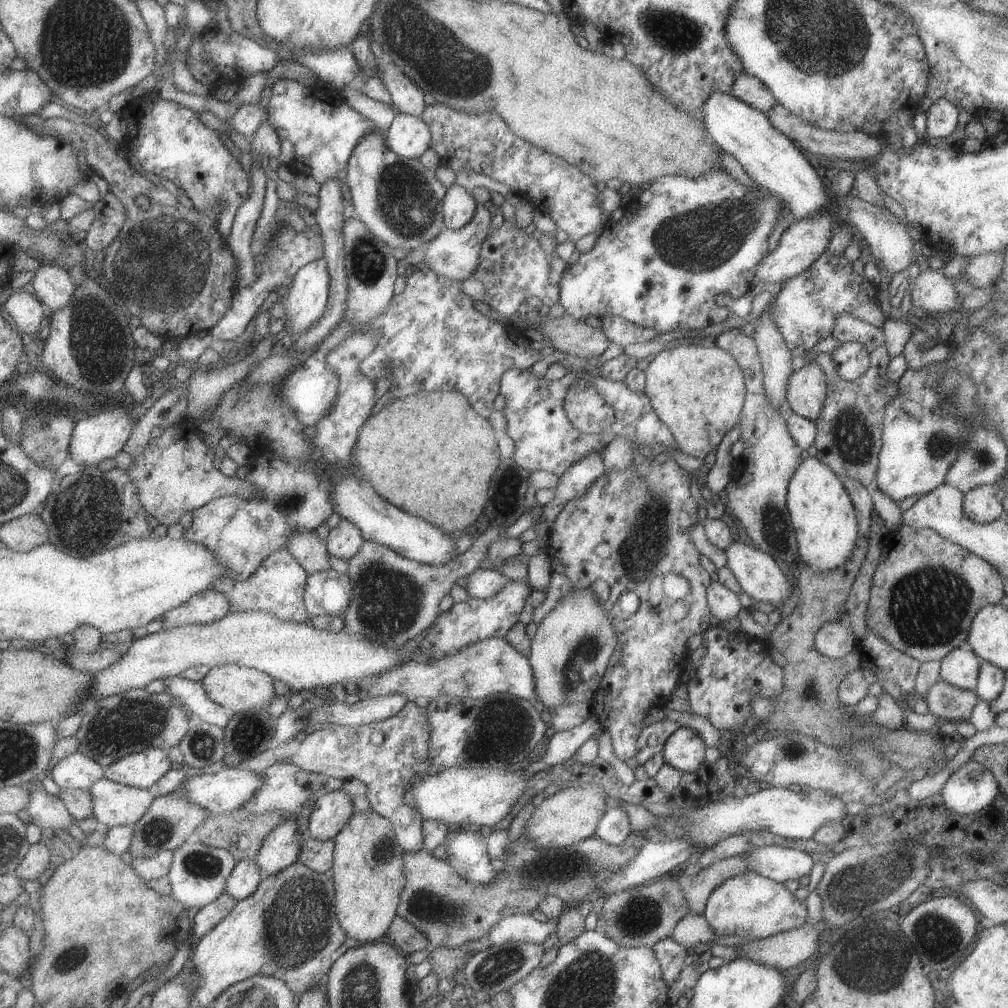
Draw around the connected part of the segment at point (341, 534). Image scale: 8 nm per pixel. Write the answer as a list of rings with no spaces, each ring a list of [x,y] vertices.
[[[342,518],[341,523],[331,530],[327,541],[331,554],[348,562],[363,551],[368,540],[352,520]]]

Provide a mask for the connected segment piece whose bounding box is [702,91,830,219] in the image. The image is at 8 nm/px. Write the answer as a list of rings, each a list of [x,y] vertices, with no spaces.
[[[712,92],[702,106],[704,128],[722,151],[732,154],[744,172],[768,192],[772,192],[797,219],[824,212],[830,204],[826,188],[807,155],[781,130],[776,130],[767,113],[746,104],[731,93]]]

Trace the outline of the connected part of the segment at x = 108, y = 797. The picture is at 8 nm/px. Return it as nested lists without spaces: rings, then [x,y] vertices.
[[[108,777],[92,786],[92,796],[100,825],[109,828],[139,823],[157,799],[149,789],[128,786]]]

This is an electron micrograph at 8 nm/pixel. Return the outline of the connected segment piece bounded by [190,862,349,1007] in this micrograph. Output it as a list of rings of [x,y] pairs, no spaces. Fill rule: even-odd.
[[[298,862],[280,872],[280,874],[272,874],[272,876],[265,877],[256,894],[249,896],[248,898],[240,901],[240,904],[236,907],[236,910],[232,912],[230,916],[218,928],[215,928],[205,936],[203,939],[196,940],[196,952],[194,952],[194,958],[192,958],[190,965],[194,966],[194,970],[198,972],[198,986],[196,986],[196,1000],[195,1005],[202,1005],[213,1007],[217,1000],[227,991],[228,988],[232,988],[235,984],[240,984],[249,978],[254,976],[276,976],[276,978],[282,978],[286,980],[288,984],[292,986],[292,989],[299,994],[300,998],[302,994],[306,994],[310,988],[318,988],[320,984],[328,985],[330,982],[331,970],[335,966],[334,952],[338,952],[344,942],[348,940],[349,934],[347,929],[344,928],[340,922],[340,916],[338,912],[338,892],[336,886],[336,880],[334,879],[334,873],[322,873],[312,870],[308,864]]]

